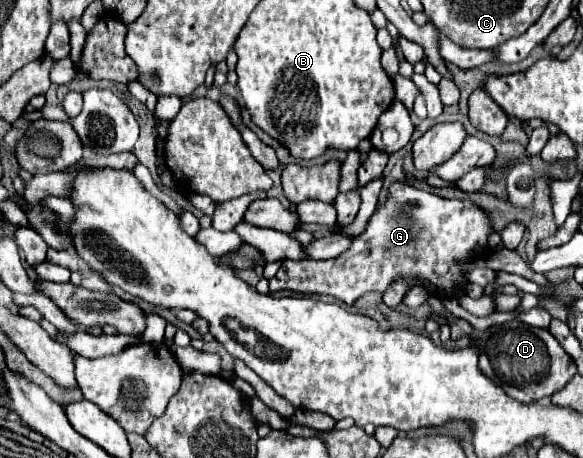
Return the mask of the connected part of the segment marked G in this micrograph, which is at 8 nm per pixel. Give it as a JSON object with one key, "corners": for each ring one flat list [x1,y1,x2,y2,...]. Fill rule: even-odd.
{"corners":[[392,182,388,188,386,202,372,214,366,230,360,236,352,238,352,244,346,252,330,260,284,260,278,274,270,280,270,292,292,290,304,294,328,294,352,306,358,298,362,298,368,292,384,294,396,278,402,278,406,280,408,286,424,286,424,282,428,282,434,286,434,296,446,300,466,290,466,286,470,284,468,282,470,264,476,262,478,258,492,254,488,246,490,234,496,234,496,230,490,214,484,208,468,200,440,198,408,182]]}

